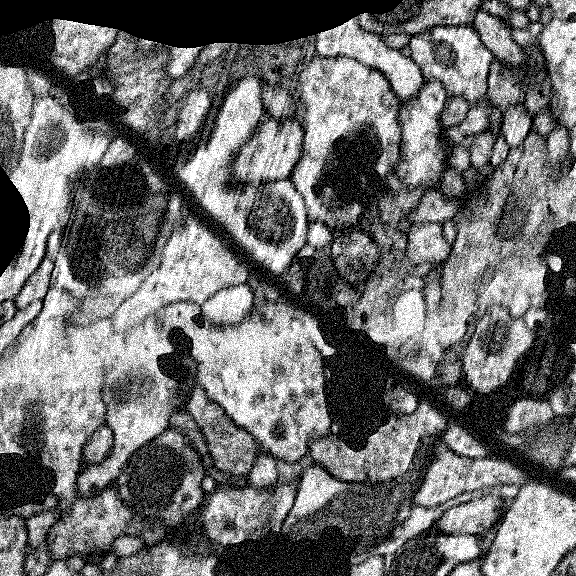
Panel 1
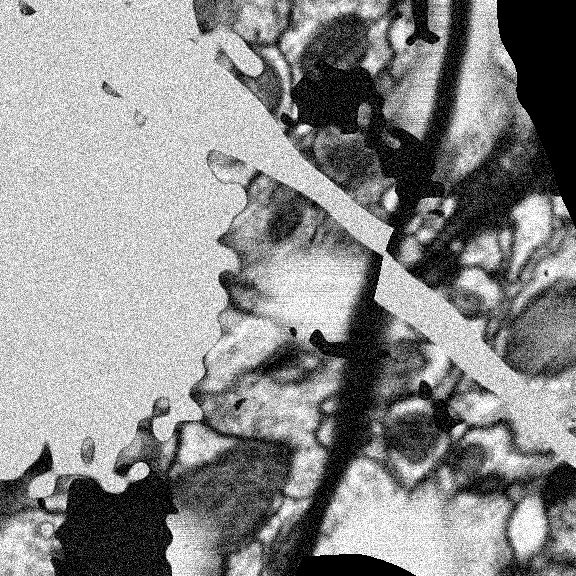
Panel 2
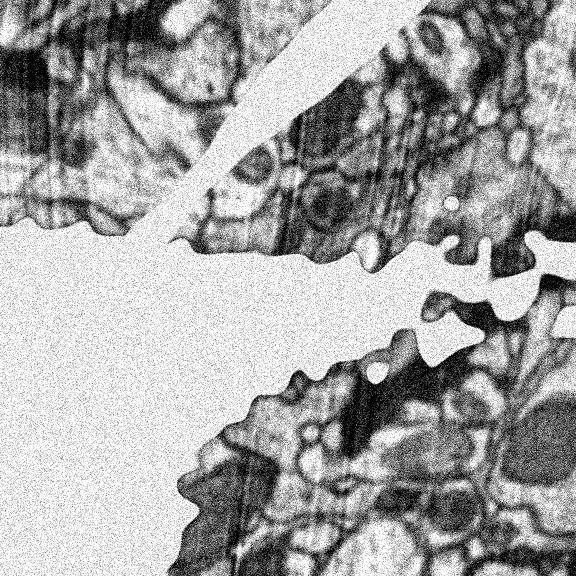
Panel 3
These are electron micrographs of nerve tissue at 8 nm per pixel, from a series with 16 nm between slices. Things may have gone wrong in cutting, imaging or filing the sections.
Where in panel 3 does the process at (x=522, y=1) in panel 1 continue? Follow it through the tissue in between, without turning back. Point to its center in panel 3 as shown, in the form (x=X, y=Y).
(x=505, y=9)

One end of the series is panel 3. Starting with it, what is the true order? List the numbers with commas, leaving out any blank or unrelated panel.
3, 2, 1

